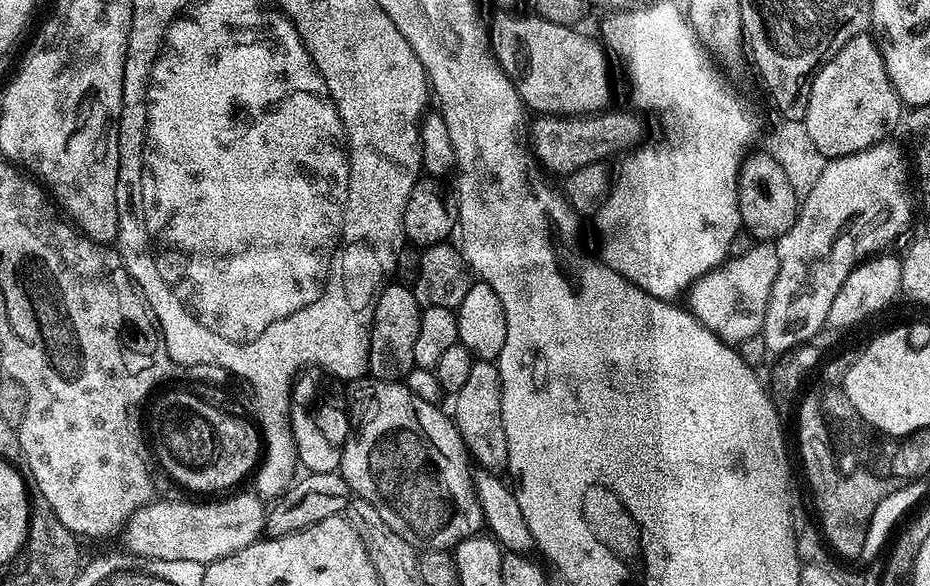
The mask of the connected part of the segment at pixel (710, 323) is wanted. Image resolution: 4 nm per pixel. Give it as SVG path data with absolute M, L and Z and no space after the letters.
M772 242L757 243L756 248L750 250L750 254L725 260L721 267L707 272L692 286L692 315L697 316L726 344L737 346L746 338L761 335L768 313L770 290L774 290L774 278L778 278L779 265L780 258L776 253L776 245Z

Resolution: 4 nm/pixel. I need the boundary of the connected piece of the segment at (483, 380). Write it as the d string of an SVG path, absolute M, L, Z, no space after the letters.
M476 360L470 366L470 375L466 377L462 390L455 392L454 400L454 423L469 457L488 472L503 473L508 467L508 451L506 426L502 426L502 382L499 367L490 360Z

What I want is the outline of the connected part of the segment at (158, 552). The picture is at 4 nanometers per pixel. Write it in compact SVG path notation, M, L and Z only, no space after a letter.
M249 492L228 496L221 504L183 504L180 500L153 499L131 518L122 537L134 555L144 556L147 561L183 558L207 566L213 560L221 560L255 544L265 535L265 501Z

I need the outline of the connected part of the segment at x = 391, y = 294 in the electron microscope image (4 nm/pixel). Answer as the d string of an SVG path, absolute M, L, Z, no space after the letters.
M399 282L385 283L384 289L376 297L374 314L372 315L372 329L370 330L370 346L368 347L368 376L373 381L390 380L393 382L407 381L412 369L416 367L414 362L414 341L418 339L418 326L420 325L420 303L416 301L416 295L411 287Z

